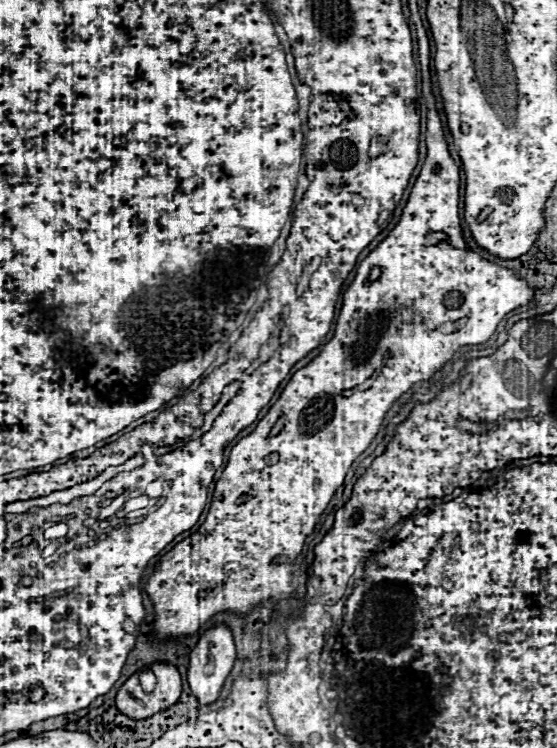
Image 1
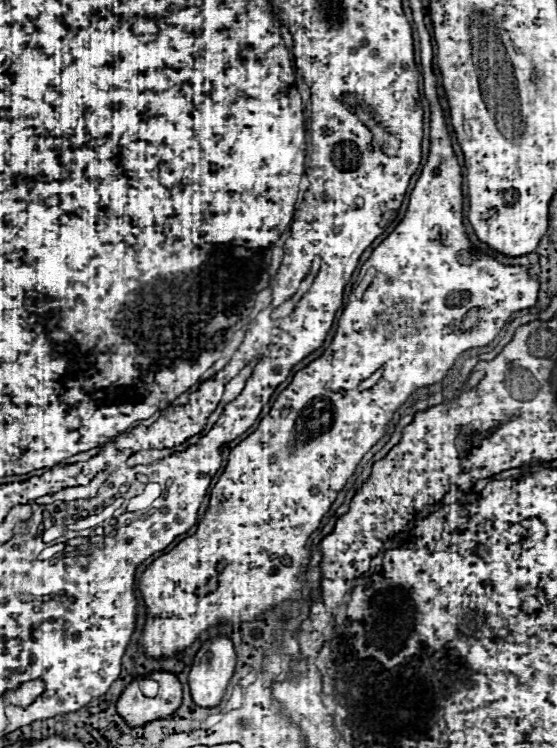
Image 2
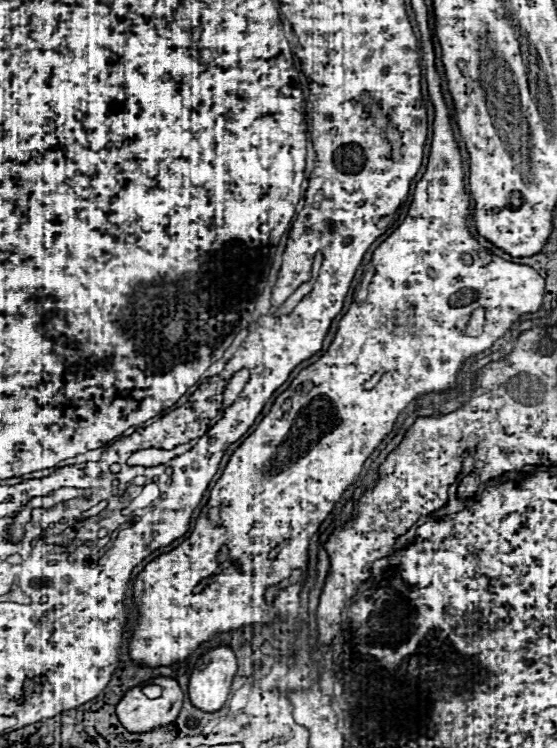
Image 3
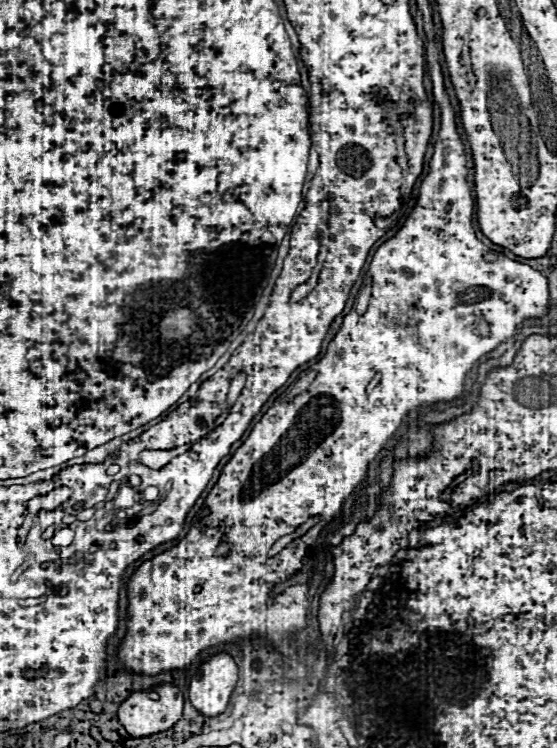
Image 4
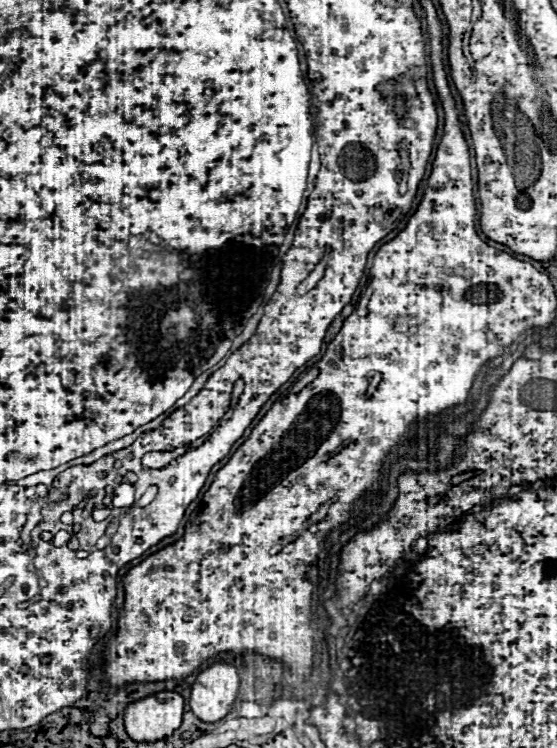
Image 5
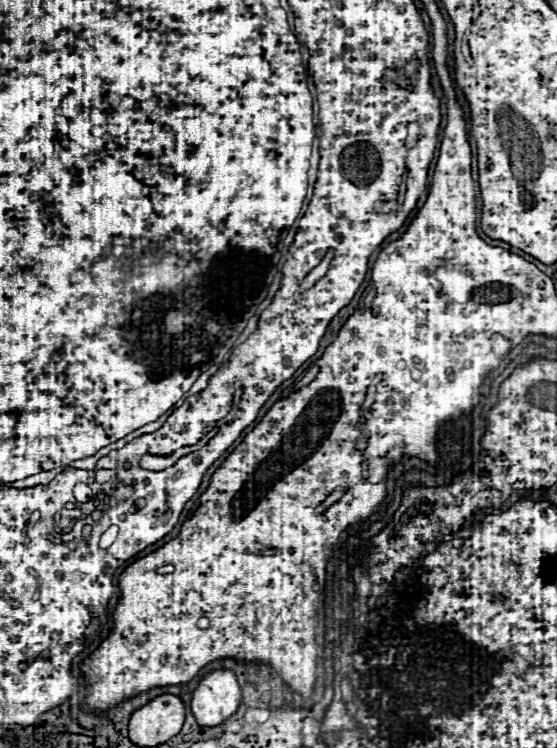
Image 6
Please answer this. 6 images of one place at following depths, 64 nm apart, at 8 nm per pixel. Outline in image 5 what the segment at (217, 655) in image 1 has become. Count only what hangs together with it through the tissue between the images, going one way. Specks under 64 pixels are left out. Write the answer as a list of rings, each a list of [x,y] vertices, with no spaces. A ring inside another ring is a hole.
[[[214,662],[202,670],[190,692],[192,712],[204,722],[216,722],[224,718],[238,692],[238,674],[236,668],[228,662]]]

